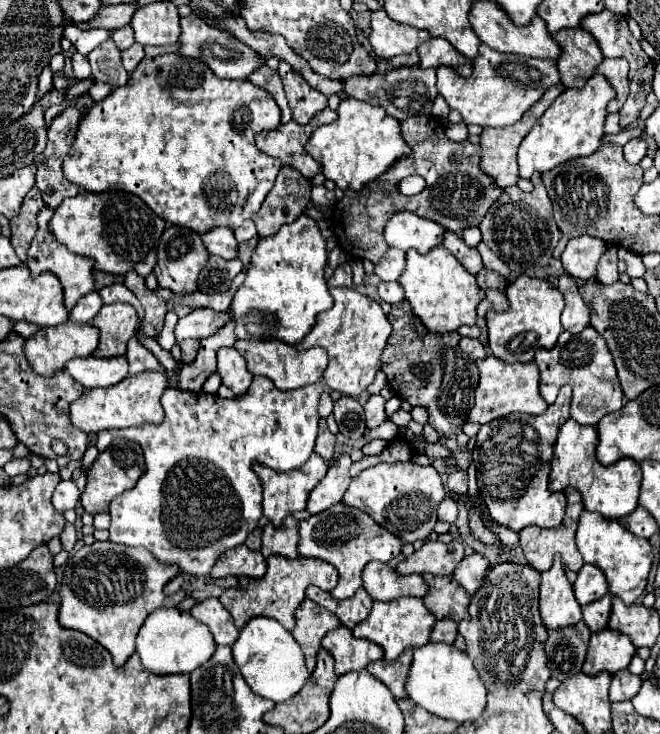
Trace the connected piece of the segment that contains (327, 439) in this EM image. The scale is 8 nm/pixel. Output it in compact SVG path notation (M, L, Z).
M319 418L319 436L316 438L314 452L325 460L331 460L334 456L335 435L329 432L325 418Z

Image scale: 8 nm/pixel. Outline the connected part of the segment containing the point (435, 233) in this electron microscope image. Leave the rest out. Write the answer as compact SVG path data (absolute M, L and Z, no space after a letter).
M399 212L395 214L385 226L385 240L391 248L409 250L415 248L417 252L425 254L431 248L443 246L445 228L433 220L421 218L413 212Z

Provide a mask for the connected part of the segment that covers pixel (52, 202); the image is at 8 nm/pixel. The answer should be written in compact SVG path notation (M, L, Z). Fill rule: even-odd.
M75 106L67 108L67 110L61 112L59 116L55 116L53 122L51 122L51 126L49 126L49 142L47 142L47 148L43 150L43 154L39 154L39 156L35 158L35 166L37 166L37 170L35 170L35 180L37 180L37 184L35 184L35 186L41 190L45 204L47 204L49 208L53 208L53 210L55 210L65 198L71 198L71 196L77 196L77 194L79 194L79 186L75 186L75 184L71 184L71 182L65 180L65 176L63 176L63 172L61 172L61 164L63 164L63 160L65 160L65 156L67 156L67 152L69 152L69 148L71 148L71 144L73 144L73 140L75 140L77 124L81 122L81 118L83 118L83 114L81 114L79 108L75 108Z

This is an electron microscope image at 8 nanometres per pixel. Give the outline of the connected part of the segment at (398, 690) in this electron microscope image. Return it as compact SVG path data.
M407 648L407 652L403 652L397 660L387 662L387 660L377 660L375 664L369 664L367 670L379 678L395 698L405 698L405 678L411 666L411 658L413 658L413 648Z

